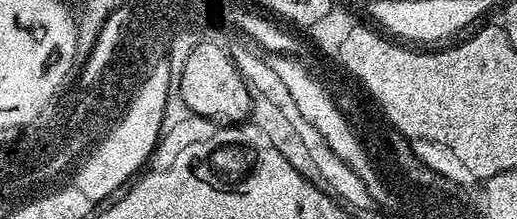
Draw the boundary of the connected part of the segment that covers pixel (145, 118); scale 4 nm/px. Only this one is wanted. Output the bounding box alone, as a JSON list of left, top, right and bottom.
[79,63,172,203]

